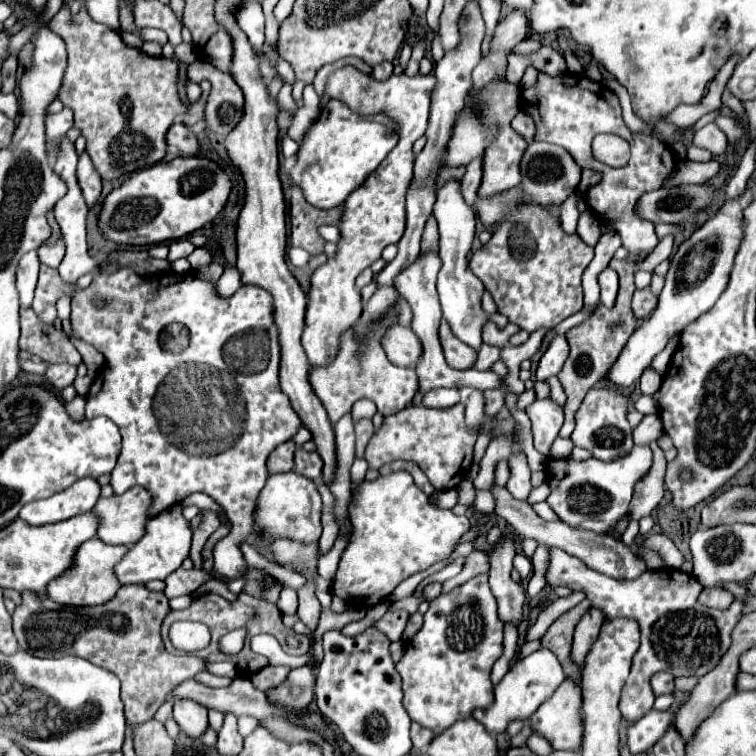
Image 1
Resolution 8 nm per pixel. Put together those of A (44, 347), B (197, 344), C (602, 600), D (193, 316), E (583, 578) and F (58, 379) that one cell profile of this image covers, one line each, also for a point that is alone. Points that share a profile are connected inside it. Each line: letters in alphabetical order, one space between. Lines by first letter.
A
B D
C E
F

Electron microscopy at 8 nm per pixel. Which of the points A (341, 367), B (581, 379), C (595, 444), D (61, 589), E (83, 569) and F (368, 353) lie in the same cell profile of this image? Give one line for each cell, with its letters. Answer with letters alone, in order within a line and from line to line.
A F
B
C
D E

